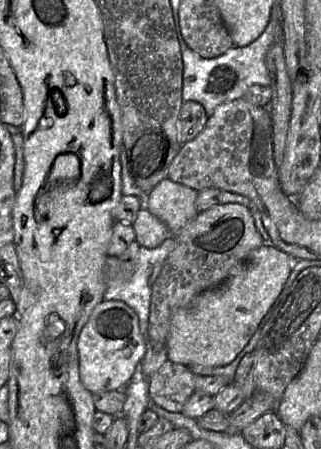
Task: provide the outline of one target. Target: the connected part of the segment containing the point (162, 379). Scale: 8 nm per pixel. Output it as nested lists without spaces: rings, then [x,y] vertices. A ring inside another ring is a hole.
[[[167,360],[149,379],[149,397],[155,405],[174,413],[181,413],[186,401],[194,393],[194,374],[185,365]]]

